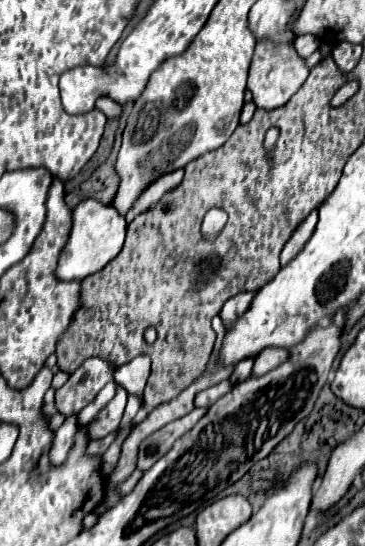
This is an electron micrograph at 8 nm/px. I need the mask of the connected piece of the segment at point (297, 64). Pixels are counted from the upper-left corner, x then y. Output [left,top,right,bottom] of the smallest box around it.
[241,42,309,124]

